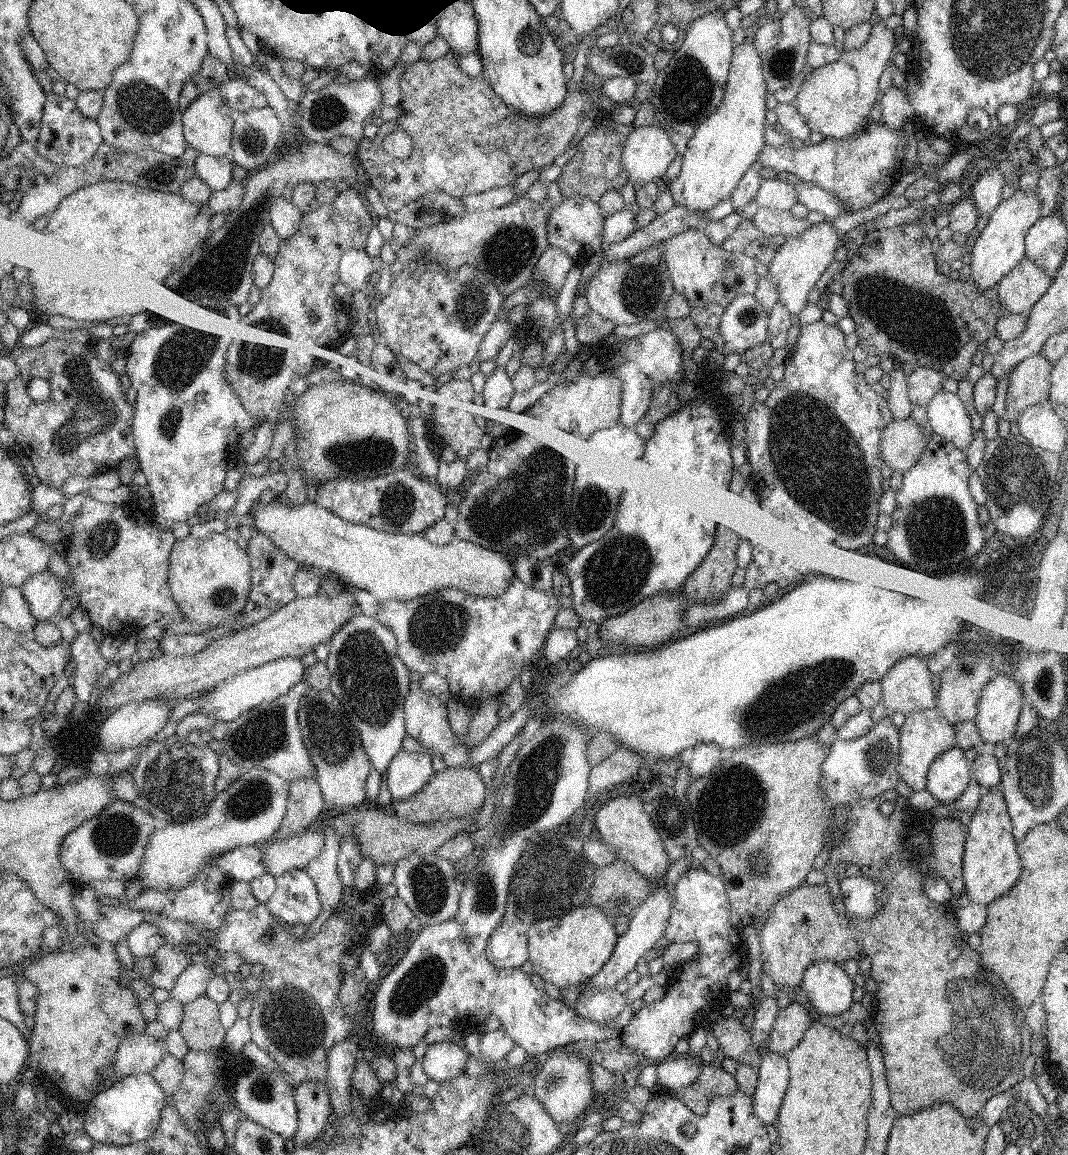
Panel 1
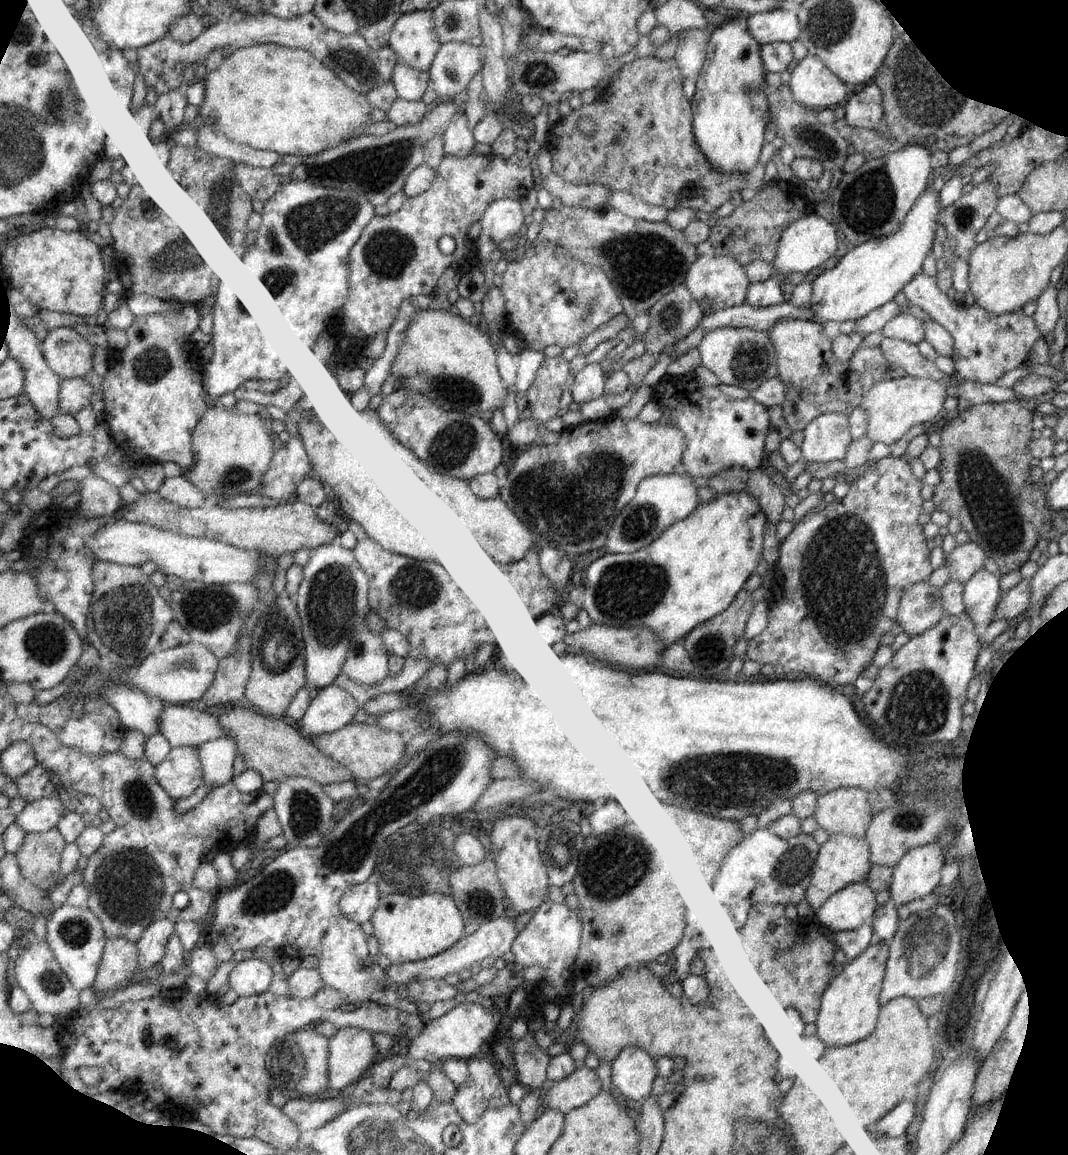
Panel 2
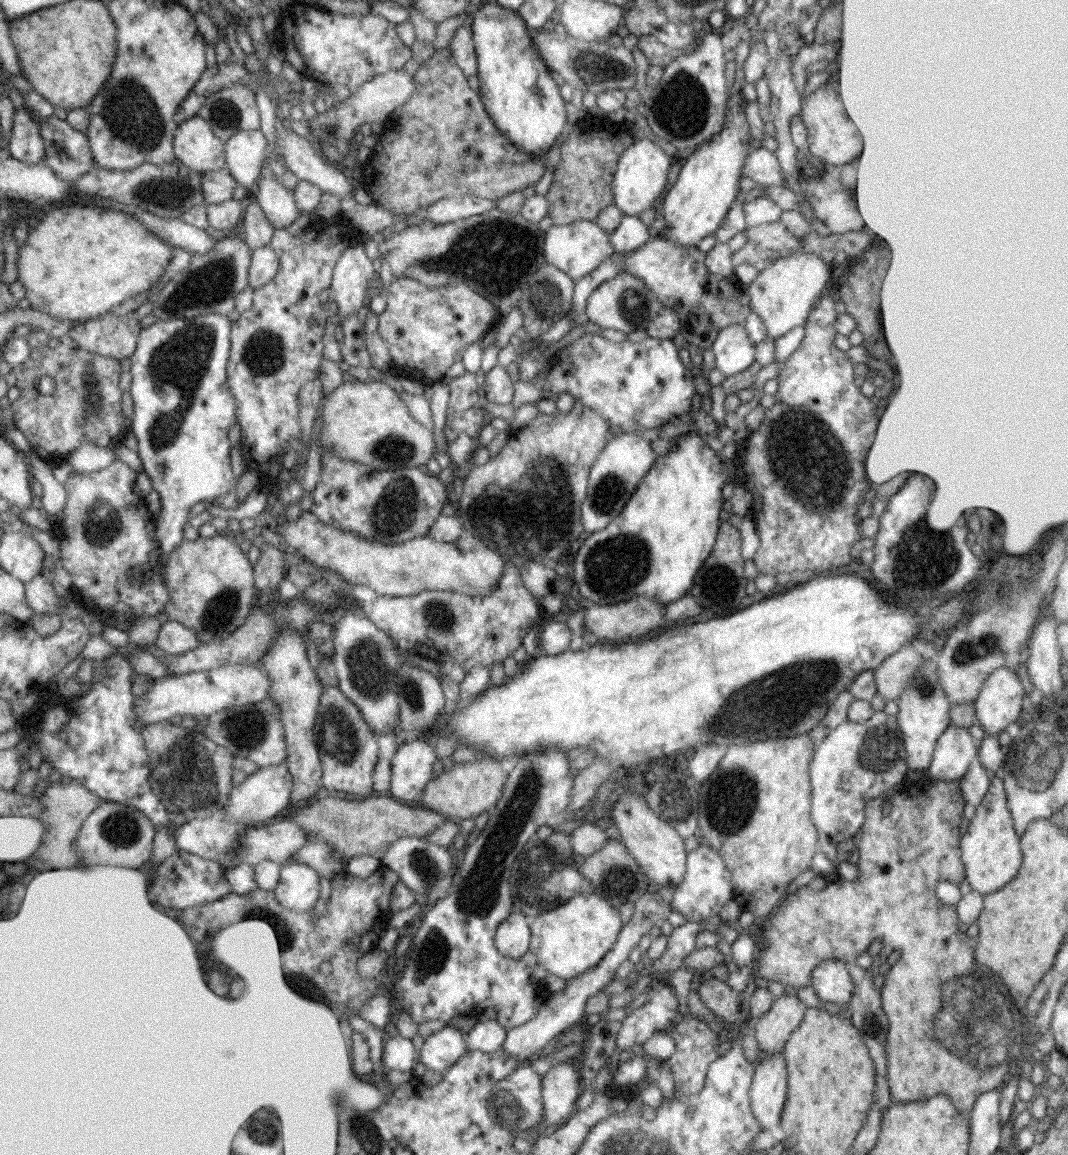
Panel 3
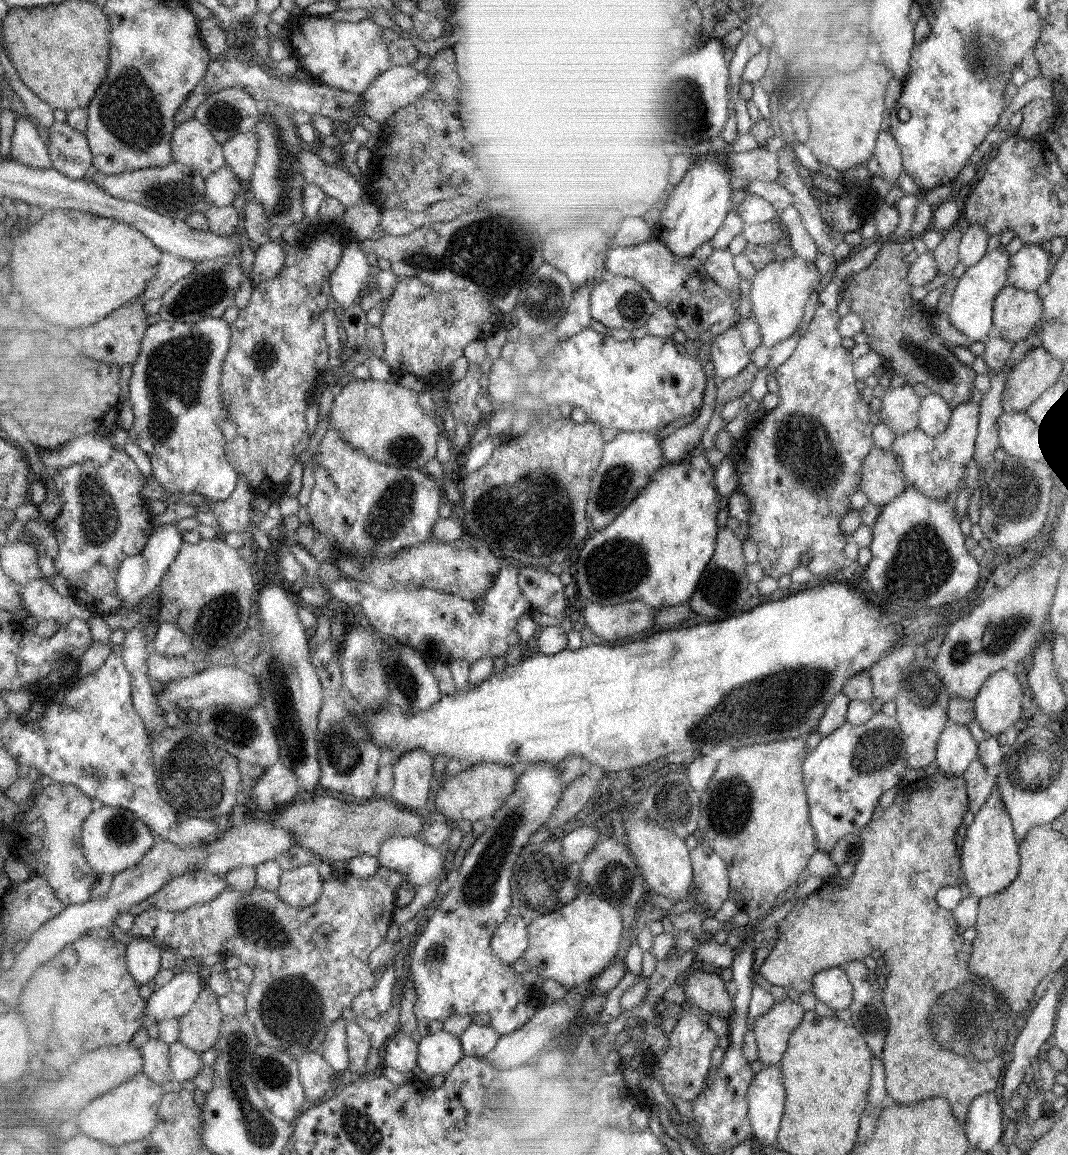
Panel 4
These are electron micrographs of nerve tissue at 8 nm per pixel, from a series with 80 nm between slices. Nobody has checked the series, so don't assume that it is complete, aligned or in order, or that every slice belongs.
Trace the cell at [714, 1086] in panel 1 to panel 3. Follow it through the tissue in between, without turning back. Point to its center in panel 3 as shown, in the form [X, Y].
[696, 1047]

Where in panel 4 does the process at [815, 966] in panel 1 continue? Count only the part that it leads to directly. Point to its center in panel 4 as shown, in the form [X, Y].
[831, 986]

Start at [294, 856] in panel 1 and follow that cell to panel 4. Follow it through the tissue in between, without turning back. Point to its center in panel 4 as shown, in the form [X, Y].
[249, 845]

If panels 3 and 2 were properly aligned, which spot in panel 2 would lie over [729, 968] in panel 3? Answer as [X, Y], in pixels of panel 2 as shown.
[542, 1021]

